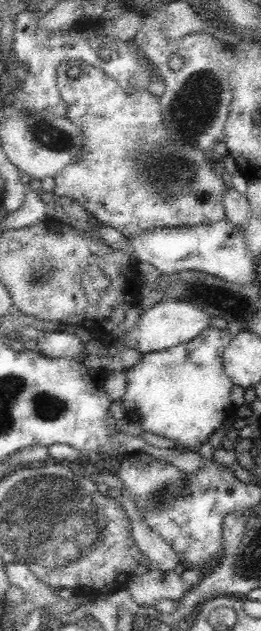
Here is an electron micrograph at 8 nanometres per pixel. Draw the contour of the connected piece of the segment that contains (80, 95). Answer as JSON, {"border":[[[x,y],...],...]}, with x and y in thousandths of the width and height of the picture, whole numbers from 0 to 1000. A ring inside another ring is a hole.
{"border":[[[268,95],[222,106],[215,138],[238,162],[253,165],[253,187],[314,206],[322,230],[307,246],[203,279],[211,309],[299,320],[337,339],[372,347],[383,358],[421,357],[483,377],[559,363],[766,357],[862,345],[854,306],[877,288],[874,279],[828,274],[812,260],[820,250],[797,254],[766,236],[743,236],[736,230],[690,233],[674,223],[659,223],[659,211],[628,198],[605,152],[559,141],[483,147],[391,109],[310,95]],[[276,105],[314,111],[284,125],[257,119]]]}

